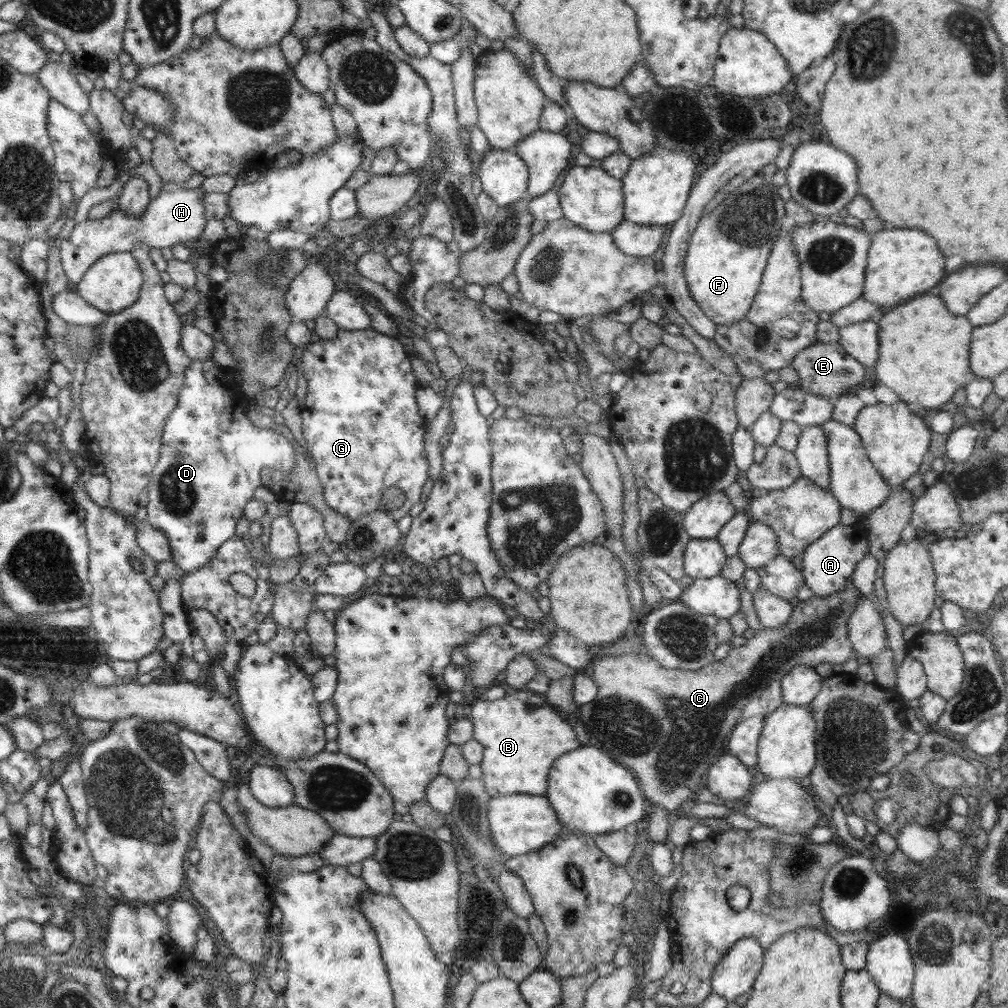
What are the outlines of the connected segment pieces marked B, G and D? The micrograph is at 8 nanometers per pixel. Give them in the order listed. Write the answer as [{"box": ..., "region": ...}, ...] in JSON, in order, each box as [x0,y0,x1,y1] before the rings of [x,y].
[{"box":[468,687,580,797],"region":[[[510,687],[506,690],[506,696],[496,700],[480,697],[470,705],[468,713],[473,725],[473,737],[482,744],[481,778],[491,797],[511,794],[545,795],[548,790],[548,772],[554,760],[580,747],[572,729],[573,718],[561,715],[543,695],[527,687]]]},{"box":[299,327,428,522],"region":[[[371,327],[357,331],[339,328],[334,339],[315,338],[304,347],[300,368],[307,385],[299,415],[302,417],[302,434],[322,483],[324,500],[332,510],[346,515],[352,522],[382,509],[382,493],[395,486],[406,498],[404,504],[392,512],[394,519],[401,519],[419,503],[422,488],[428,480],[428,459],[424,451],[427,422],[418,413],[416,393],[419,382],[413,376],[412,354],[404,350],[404,344],[398,338],[382,335]]]},{"box":[145,355,300,575],"region":[[[212,355],[203,361],[191,361],[178,393],[178,403],[164,423],[159,459],[148,479],[145,520],[168,537],[172,561],[186,575],[198,571],[210,561],[222,543],[235,536],[236,524],[243,516],[244,506],[261,485],[262,468],[286,474],[296,470],[296,454],[300,450],[295,441],[287,433],[254,425],[246,413],[252,401],[238,384],[231,371],[219,366]]]}]

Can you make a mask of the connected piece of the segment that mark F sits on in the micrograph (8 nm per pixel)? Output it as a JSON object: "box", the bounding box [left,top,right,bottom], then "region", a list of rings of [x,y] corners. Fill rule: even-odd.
{"box":[684,173,788,325],"region":[[[758,173],[696,224],[684,258],[684,275],[692,297],[717,325],[744,320],[752,306],[770,251],[788,221],[778,189]]]}

